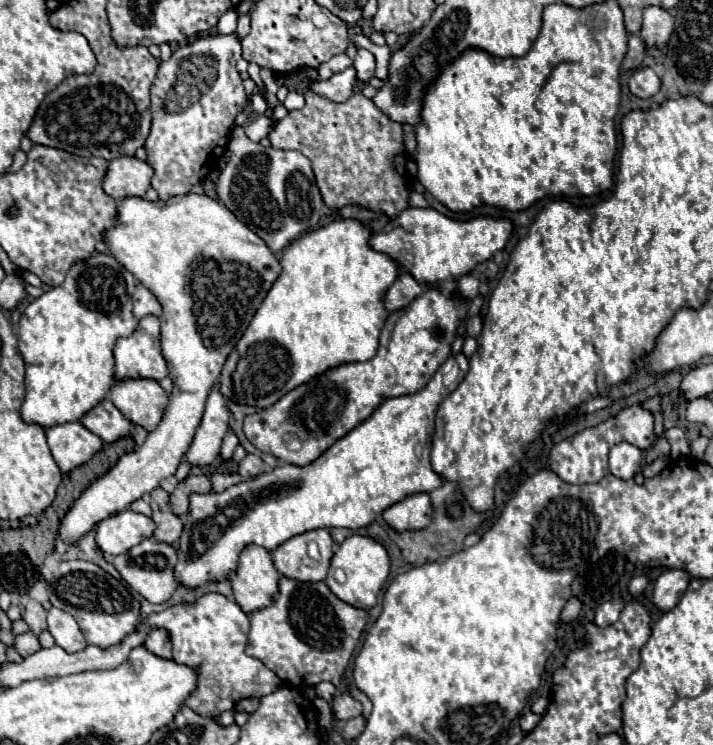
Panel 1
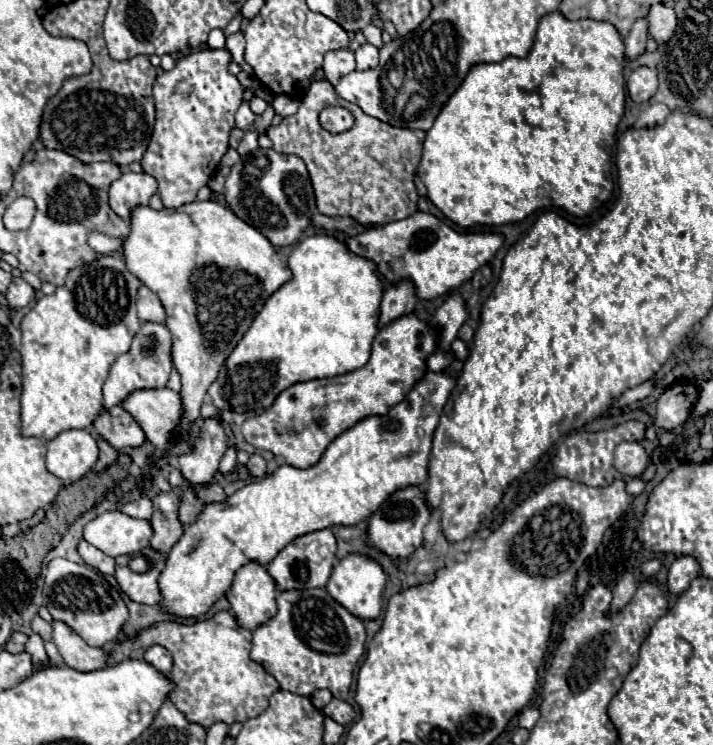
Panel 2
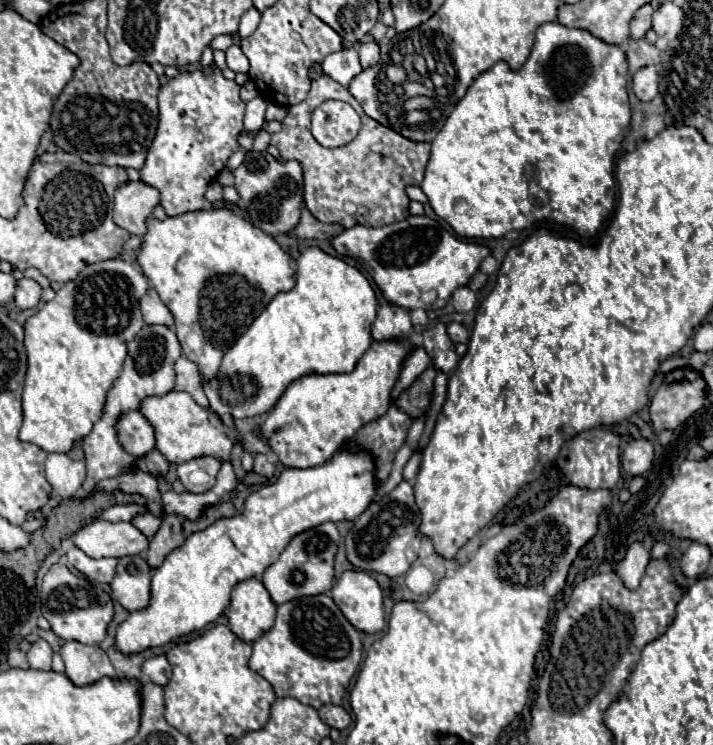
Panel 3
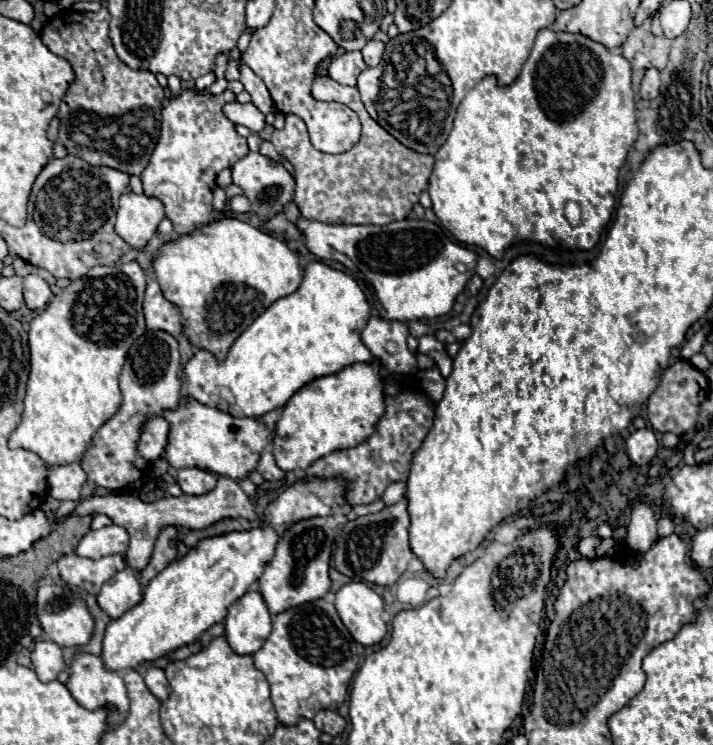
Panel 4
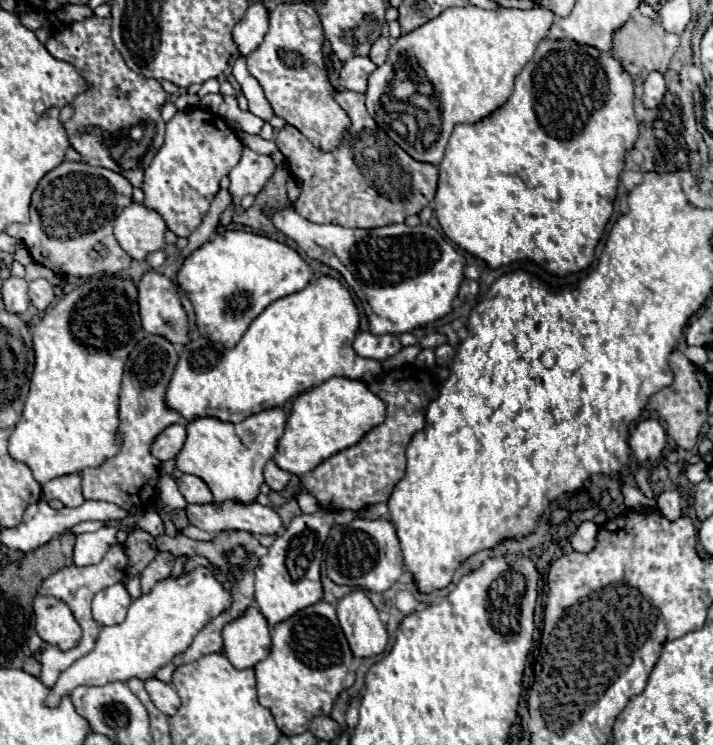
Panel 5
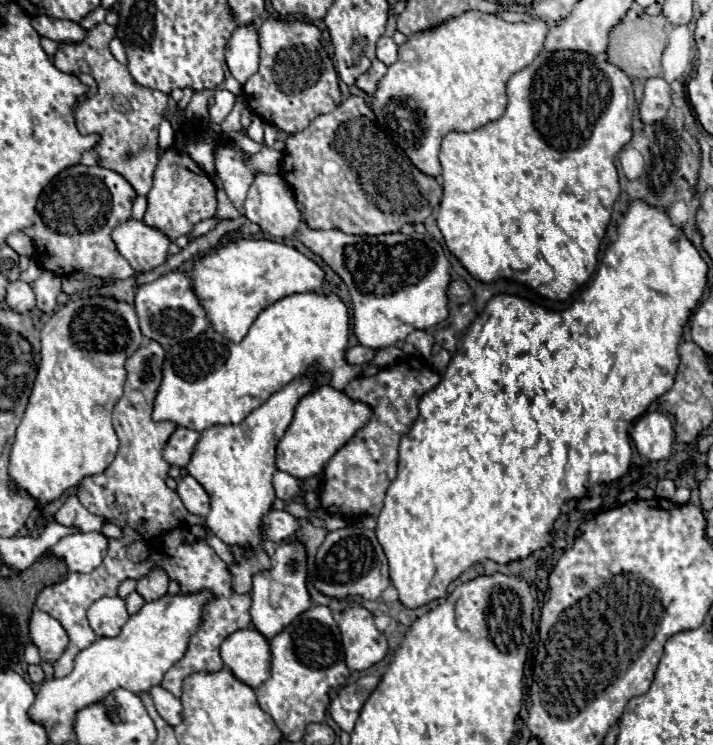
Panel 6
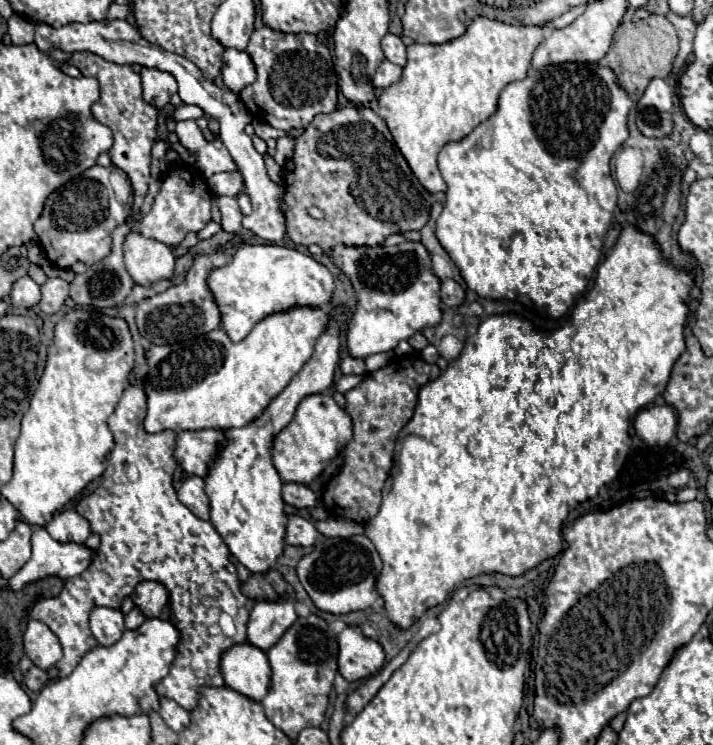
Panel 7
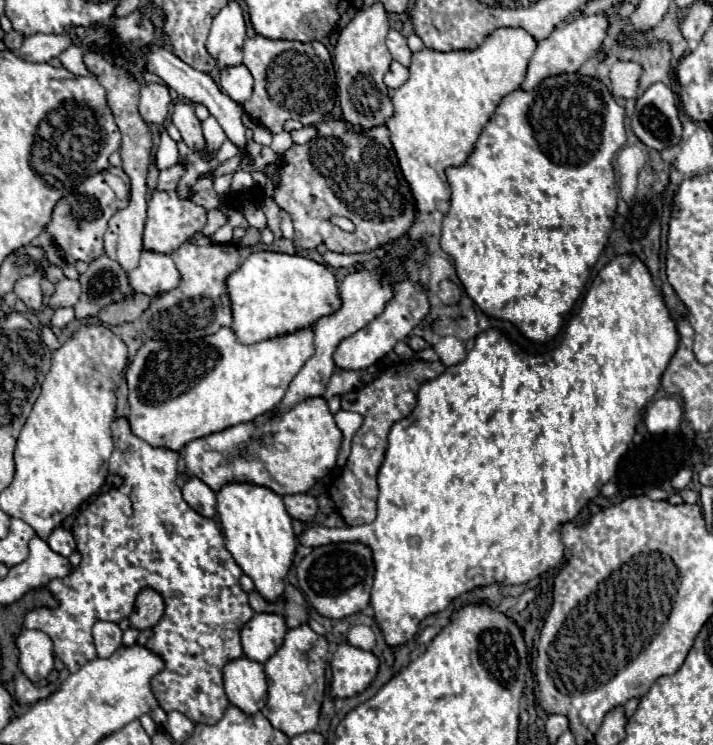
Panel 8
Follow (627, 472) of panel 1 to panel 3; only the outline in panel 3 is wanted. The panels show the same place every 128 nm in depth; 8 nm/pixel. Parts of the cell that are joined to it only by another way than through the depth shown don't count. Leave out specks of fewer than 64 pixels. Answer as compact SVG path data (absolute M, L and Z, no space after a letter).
M646 438L630 440L622 454L622 468L630 476L638 476L638 474L644 474L646 470L650 470L652 460L654 460L654 446L650 440L646 440Z

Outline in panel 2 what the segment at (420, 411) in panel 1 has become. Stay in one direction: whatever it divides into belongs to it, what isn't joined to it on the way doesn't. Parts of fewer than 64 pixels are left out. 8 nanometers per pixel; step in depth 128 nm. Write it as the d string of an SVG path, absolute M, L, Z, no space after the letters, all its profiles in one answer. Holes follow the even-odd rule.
M428 372L414 384L414 388L404 396L402 402L390 408L386 416L370 416L346 430L344 436L338 436L328 446L318 464L306 470L282 464L264 480L248 484L236 494L232 494L226 502L206 504L198 520L192 526L184 528L184 536L172 546L166 556L166 568L158 580L158 588L162 594L162 610L182 618L202 618L228 592L234 574L248 562L268 566L274 556L294 538L338 524L358 524L366 520L398 488L422 484L426 480L432 434L452 388L454 378L450 378L446 372ZM388 420L398 420L400 428L396 432L386 430L384 424Z

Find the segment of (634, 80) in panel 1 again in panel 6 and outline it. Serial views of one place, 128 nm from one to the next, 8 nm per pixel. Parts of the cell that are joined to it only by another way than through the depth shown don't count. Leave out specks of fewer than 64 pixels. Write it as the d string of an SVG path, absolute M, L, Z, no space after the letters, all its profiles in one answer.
M650 78L644 88L644 98L640 104L640 118L644 124L656 124L664 120L672 106L670 84L664 78Z

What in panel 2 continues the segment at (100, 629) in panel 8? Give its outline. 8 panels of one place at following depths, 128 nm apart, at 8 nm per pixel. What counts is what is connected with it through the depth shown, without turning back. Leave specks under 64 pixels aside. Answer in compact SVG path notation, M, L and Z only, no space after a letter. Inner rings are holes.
M144 548L140 550L138 554L132 554L132 556L122 556L116 560L116 580L122 588L122 592L138 602L138 604L158 604L160 602L160 590L158 590L158 574L162 572L164 568L164 558L162 554L154 552L152 548ZM134 556L144 556L146 562L148 562L148 570L138 574L138 572L132 572L128 562L134 558Z

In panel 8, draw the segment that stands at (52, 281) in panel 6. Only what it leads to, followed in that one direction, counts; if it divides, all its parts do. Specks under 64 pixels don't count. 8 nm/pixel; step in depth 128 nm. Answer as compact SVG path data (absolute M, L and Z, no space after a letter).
M64 278L56 284L56 292L54 296L50 298L50 306L52 308L74 308L76 306L76 300L80 300L80 282L78 280L70 280L70 278Z

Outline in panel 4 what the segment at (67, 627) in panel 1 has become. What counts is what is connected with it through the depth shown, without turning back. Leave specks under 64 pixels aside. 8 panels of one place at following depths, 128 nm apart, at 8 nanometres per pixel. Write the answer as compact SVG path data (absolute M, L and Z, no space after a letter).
M78 654L70 668L70 680L68 680L68 690L70 694L74 696L74 700L86 708L86 710L98 710L98 708L112 708L108 710L108 718L106 718L106 724L108 728L116 728L120 724L124 724L124 720L128 718L128 692L126 692L126 686L124 686L124 680L118 672L108 672L104 670L102 666L102 660L98 656L92 656L92 654Z

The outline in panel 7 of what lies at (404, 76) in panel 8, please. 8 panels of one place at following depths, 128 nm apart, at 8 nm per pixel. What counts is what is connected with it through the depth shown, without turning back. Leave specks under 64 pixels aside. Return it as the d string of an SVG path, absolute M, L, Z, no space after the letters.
M384 60L384 62L378 66L376 76L374 76L372 82L374 82L376 88L388 88L388 86L392 86L396 80L400 80L400 72L402 72L400 66Z

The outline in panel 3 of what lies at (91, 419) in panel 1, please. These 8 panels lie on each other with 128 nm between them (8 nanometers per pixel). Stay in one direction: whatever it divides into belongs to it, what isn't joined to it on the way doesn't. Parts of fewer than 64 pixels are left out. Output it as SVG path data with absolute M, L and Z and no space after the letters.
M138 410L128 412L118 420L118 438L124 450L136 458L142 458L156 448L154 428Z

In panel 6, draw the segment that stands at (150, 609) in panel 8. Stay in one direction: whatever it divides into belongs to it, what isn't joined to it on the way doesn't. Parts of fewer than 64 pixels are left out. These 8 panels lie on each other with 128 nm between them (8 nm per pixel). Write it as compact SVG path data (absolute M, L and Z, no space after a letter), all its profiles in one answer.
M152 570L148 576L140 578L136 584L136 592L144 598L144 602L152 602L158 600L160 596L164 596L168 592L168 576L164 570Z

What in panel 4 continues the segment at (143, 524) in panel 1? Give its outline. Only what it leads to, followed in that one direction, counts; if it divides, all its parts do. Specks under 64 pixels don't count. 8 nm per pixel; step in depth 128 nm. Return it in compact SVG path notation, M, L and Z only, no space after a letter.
M110 524L100 530L90 530L78 544L76 554L82 558L98 560L108 554L124 554L128 548L128 534L122 526Z

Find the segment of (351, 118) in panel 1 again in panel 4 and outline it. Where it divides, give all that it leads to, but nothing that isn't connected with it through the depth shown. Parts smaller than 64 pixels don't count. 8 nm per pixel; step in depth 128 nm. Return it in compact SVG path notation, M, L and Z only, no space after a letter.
M322 76L314 80L312 96L316 100L334 100L352 108L360 118L362 136L354 148L332 156L318 152L310 144L304 122L294 114L286 116L286 126L282 130L274 130L270 142L296 172L294 202L300 214L324 224L390 224L394 220L404 220L418 204L420 192L428 188L434 158L402 146L382 126L378 126L368 116L358 88L342 86L328 76Z

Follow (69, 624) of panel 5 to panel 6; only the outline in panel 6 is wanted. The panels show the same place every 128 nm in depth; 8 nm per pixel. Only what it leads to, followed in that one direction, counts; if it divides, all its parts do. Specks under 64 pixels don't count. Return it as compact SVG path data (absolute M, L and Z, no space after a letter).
M34 610L30 618L30 638L40 652L40 660L50 664L60 660L68 644L68 636L60 626L60 622L40 610Z

